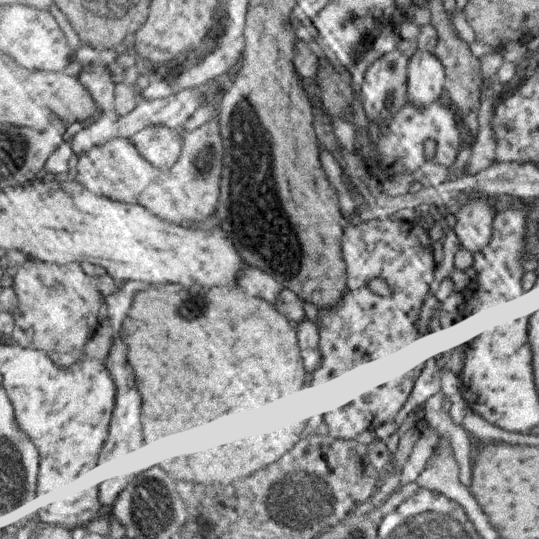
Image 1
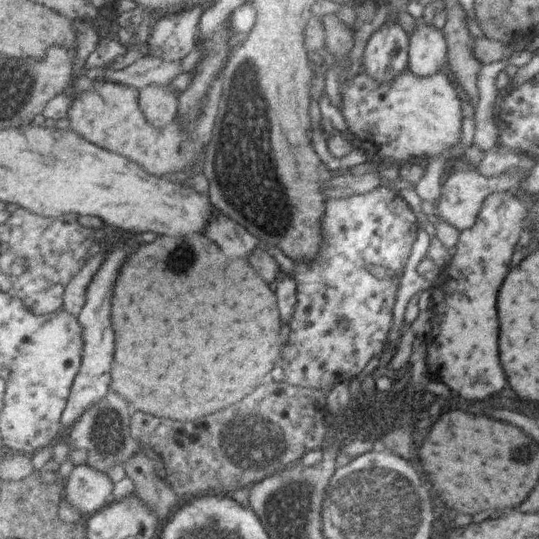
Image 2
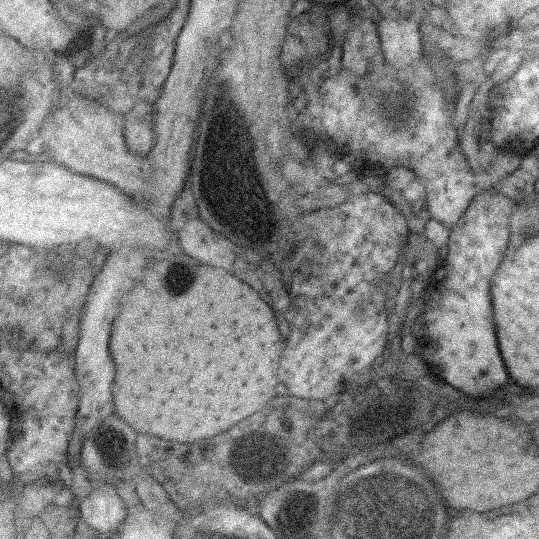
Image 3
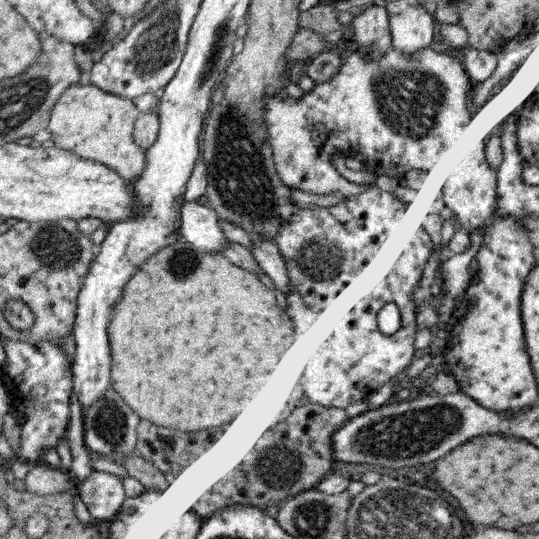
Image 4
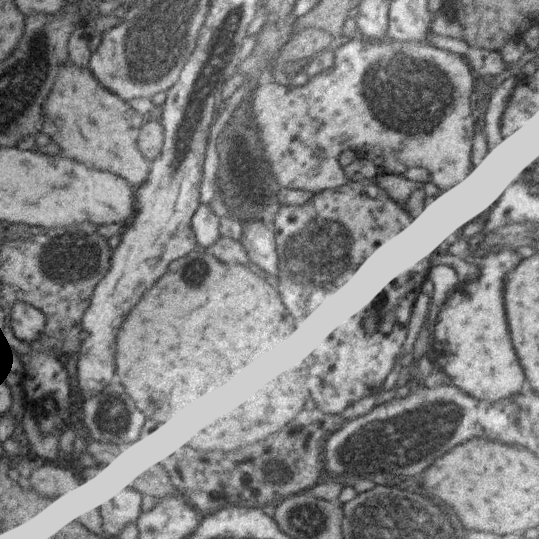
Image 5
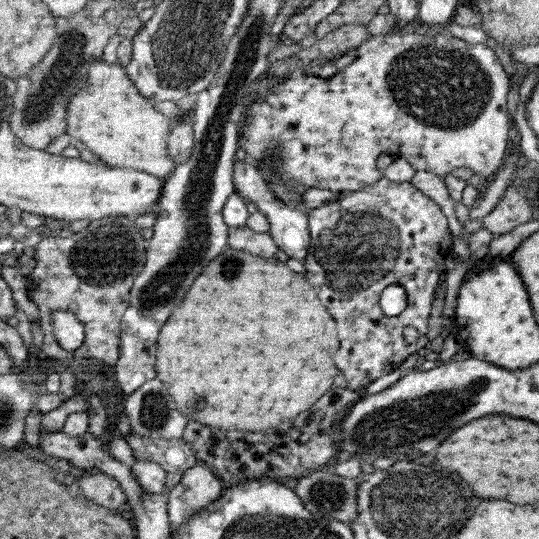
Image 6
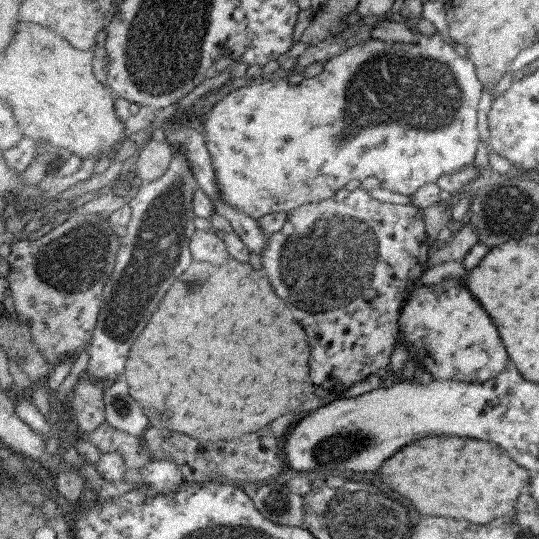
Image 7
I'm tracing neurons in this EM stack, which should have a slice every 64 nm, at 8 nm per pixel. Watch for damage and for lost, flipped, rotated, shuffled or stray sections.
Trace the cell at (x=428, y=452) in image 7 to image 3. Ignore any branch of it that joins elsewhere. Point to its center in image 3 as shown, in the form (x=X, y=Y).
(x=479, y=458)

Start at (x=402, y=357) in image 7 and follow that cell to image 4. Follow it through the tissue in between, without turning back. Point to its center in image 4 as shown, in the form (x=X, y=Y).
(x=489, y=355)

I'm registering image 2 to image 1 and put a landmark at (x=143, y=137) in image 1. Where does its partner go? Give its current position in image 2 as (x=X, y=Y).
(x=142, y=91)

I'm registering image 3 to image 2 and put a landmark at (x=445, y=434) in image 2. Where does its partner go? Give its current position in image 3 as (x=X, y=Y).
(x=453, y=434)

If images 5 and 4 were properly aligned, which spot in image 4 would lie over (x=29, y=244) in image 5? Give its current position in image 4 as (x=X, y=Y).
(x=14, y=232)

